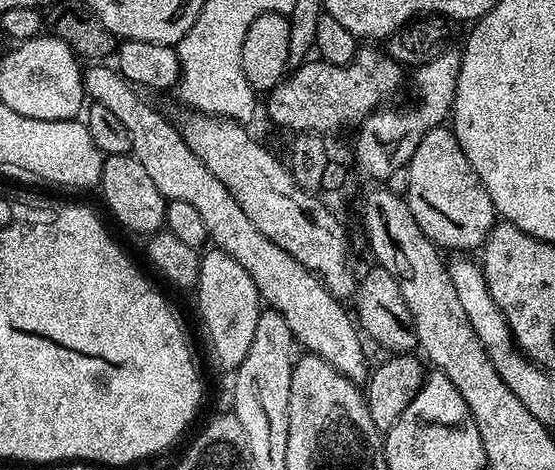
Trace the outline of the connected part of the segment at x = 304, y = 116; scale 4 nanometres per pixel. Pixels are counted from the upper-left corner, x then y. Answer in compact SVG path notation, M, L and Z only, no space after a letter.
M359 49L358 55L347 66L333 66L321 60L307 60L293 72L287 73L276 89L269 91L266 110L270 118L278 126L287 126L290 132L309 132L331 136L337 130L357 127L369 114L379 109L402 86L404 68L396 60L392 60L385 49Z

